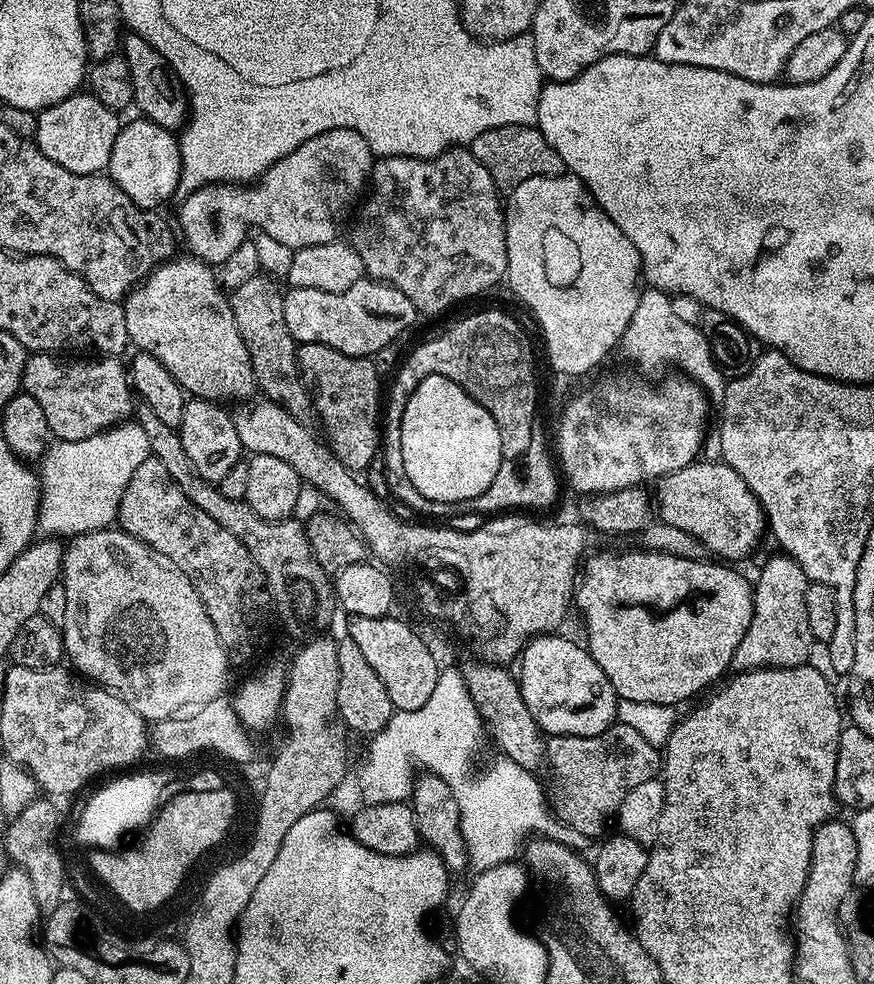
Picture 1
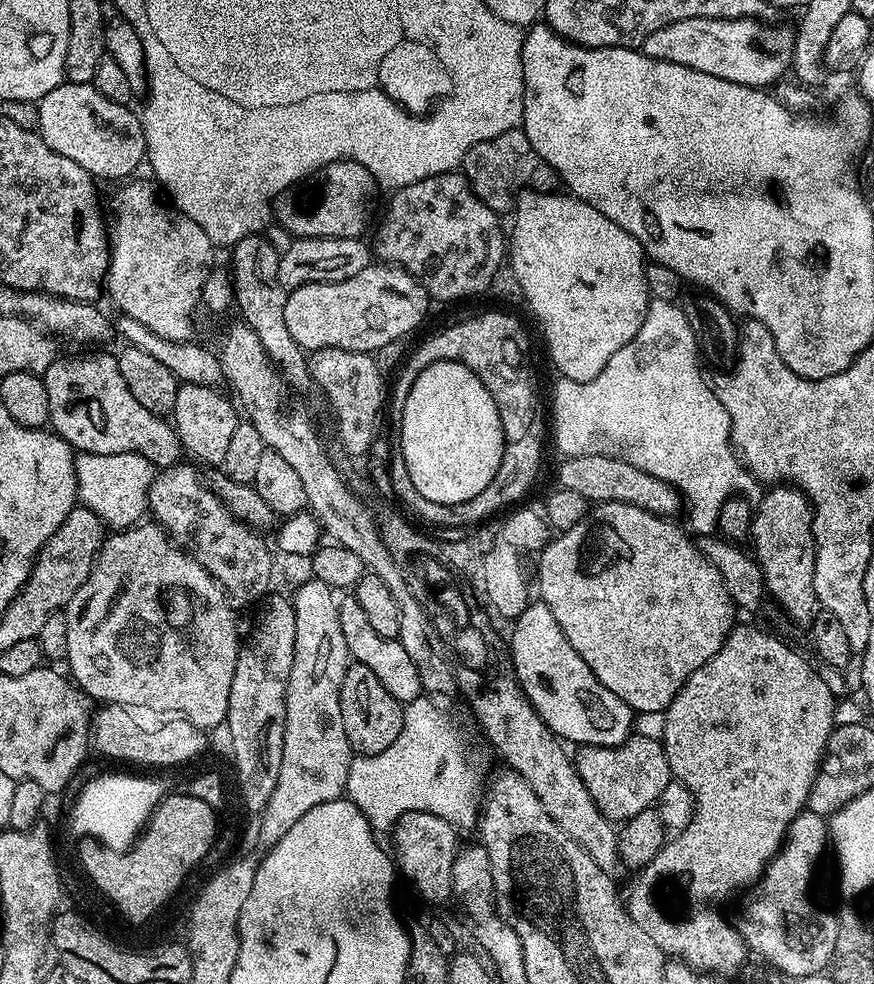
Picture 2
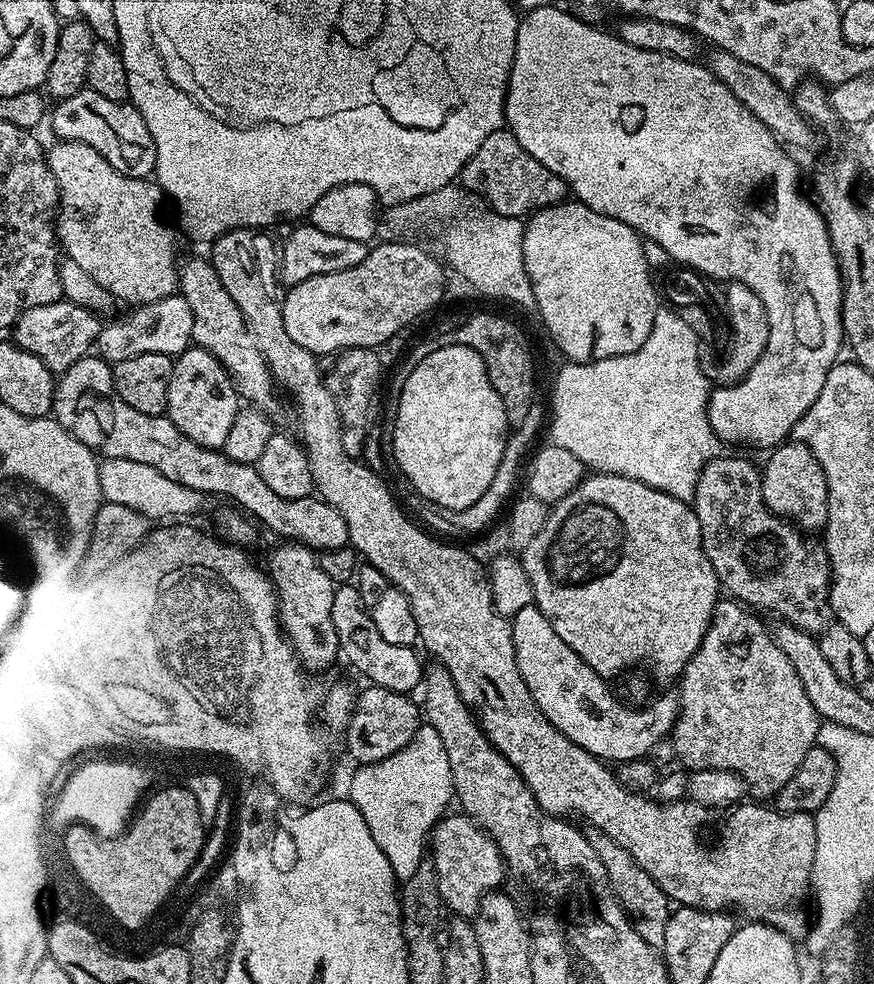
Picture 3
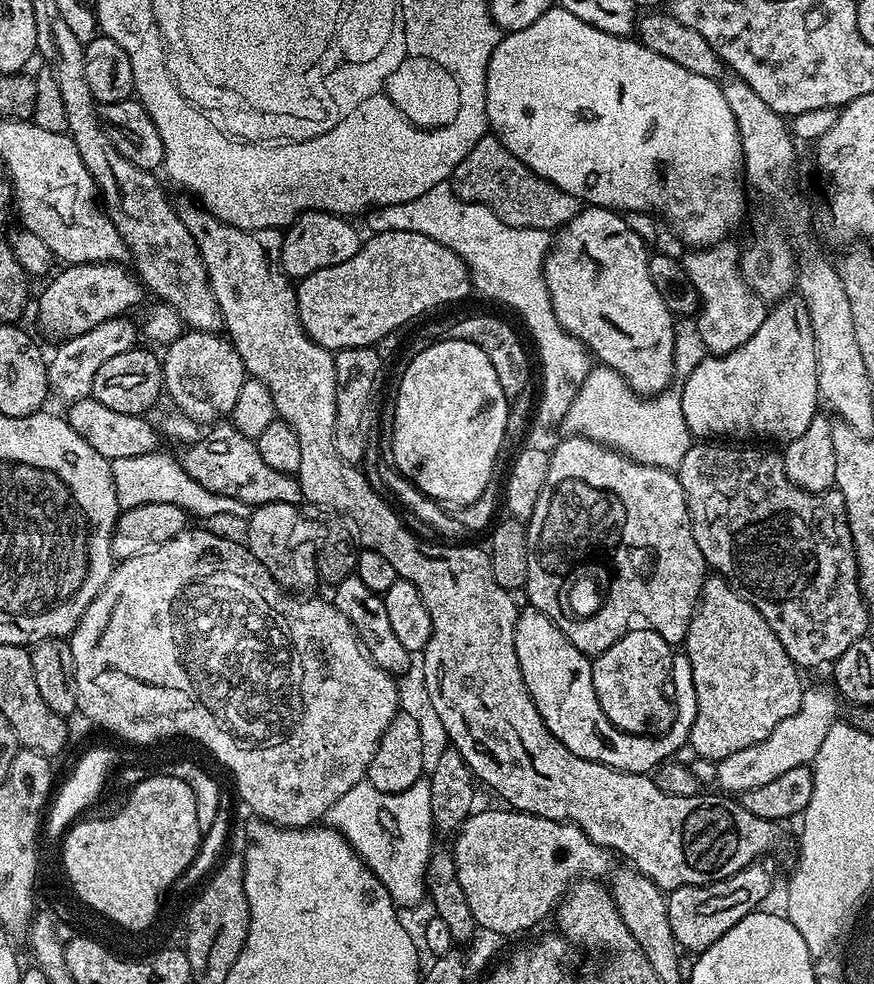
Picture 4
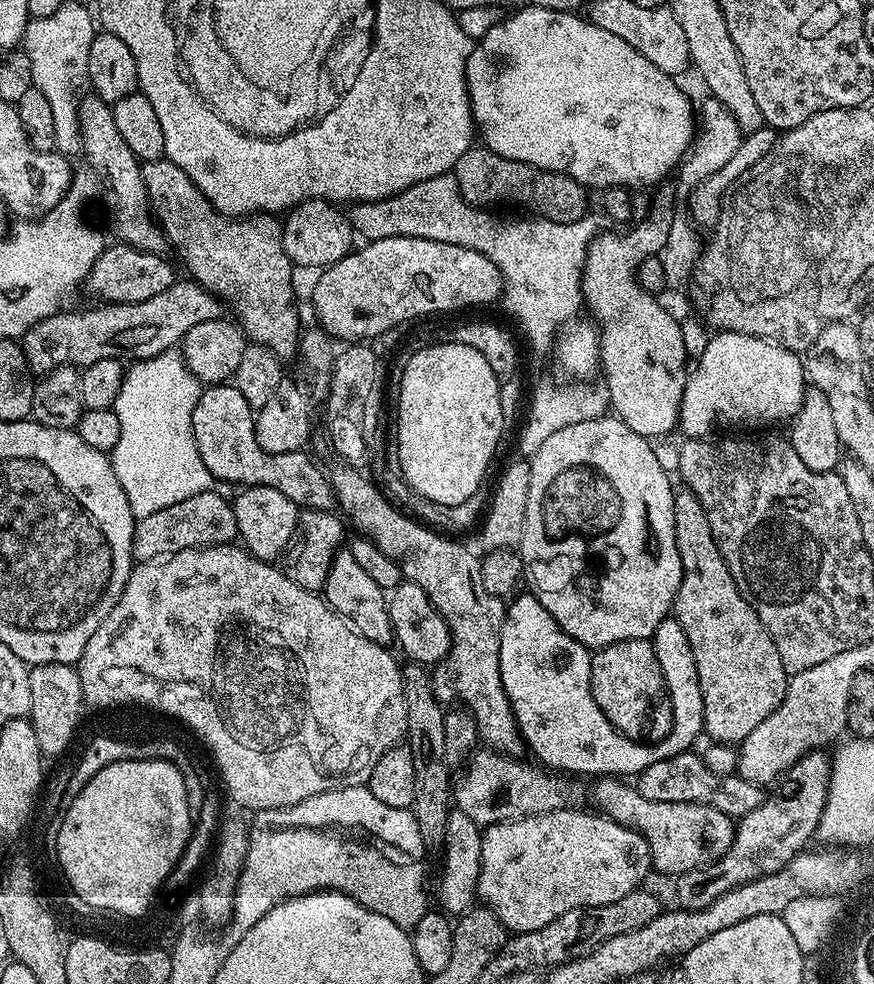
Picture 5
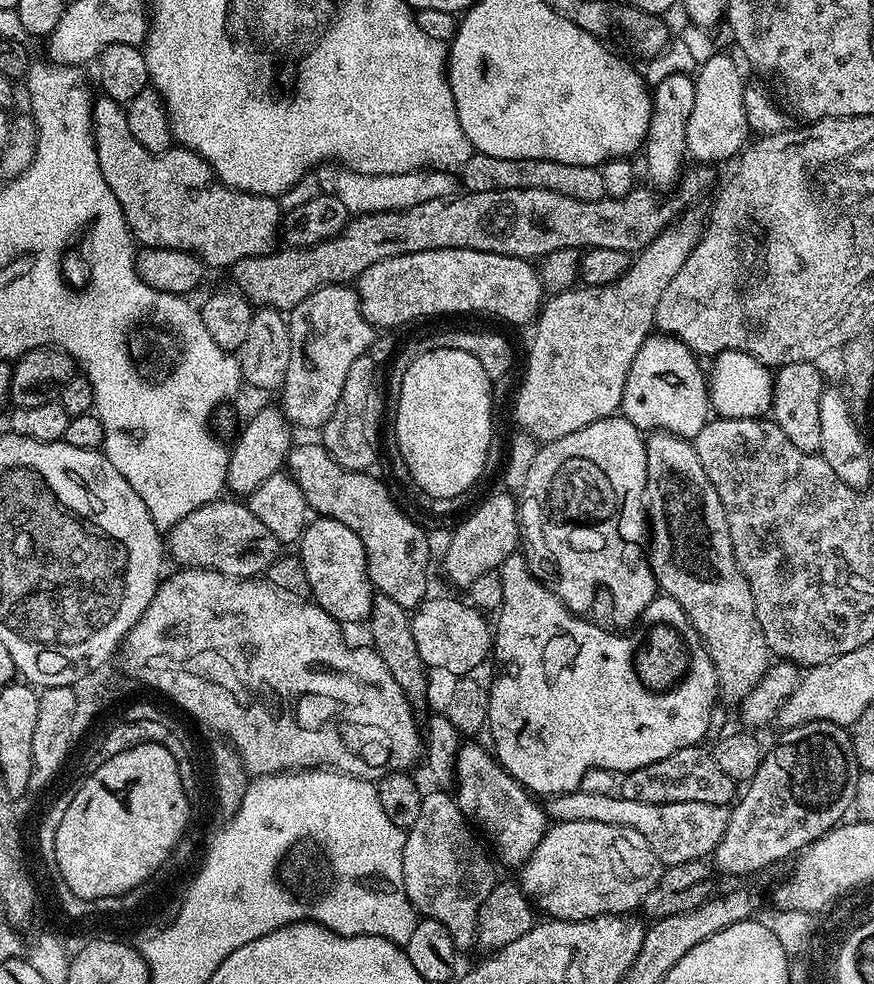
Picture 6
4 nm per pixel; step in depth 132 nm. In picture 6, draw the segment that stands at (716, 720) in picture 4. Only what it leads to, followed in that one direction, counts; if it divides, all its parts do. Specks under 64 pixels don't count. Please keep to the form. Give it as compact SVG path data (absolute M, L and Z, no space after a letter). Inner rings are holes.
M653 431L646 440L646 458L644 494L646 516L650 521L650 543L646 551L659 591L682 606L694 630L698 630L704 640L718 674L719 695L733 702L745 700L768 672L770 653L754 610L754 594L750 594L750 586L736 561L726 510L718 498L718 490L710 486L710 478L706 478L706 470L702 470L702 462L698 462L693 441L669 432Z

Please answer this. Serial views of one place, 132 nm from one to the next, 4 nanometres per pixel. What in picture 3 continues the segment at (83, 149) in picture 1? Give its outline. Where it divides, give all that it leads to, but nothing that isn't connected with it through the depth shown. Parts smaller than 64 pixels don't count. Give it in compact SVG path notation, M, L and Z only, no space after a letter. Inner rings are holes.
M86 86L78 94L59 101L55 107L50 112L50 124L52 120L52 128L60 140L82 142L98 150L98 154L102 154L102 158L106 158L106 162L110 162L110 166L118 170L118 174L148 178L155 173L154 138L150 138L150 130L146 130L142 114L138 114L138 110L130 102L102 98L102 94Z

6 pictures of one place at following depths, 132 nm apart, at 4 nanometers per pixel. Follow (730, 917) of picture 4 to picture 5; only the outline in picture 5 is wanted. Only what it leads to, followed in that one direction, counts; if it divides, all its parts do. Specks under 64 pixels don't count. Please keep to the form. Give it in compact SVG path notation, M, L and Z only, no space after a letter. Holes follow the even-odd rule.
M824 750L808 752L794 766L790 766L775 785L773 796L765 795L760 805L750 814L739 817L736 824L736 841L721 860L713 860L706 868L684 872L675 877L676 900L681 909L693 912L702 910L731 888L737 888L759 876L774 874L786 866L817 835L820 815L824 813L828 797L828 783L832 761Z

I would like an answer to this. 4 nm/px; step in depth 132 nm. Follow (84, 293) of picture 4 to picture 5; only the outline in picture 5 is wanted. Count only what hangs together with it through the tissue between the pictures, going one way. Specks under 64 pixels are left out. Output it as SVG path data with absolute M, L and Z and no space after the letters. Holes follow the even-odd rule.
M112 242L105 247L102 254L94 262L86 281L86 289L92 296L97 296L97 301L110 304L133 304L134 302L146 302L146 298L154 298L154 294L162 294L170 290L170 286L178 278L178 272L172 269L172 264L158 252L143 252L137 248L132 248L128 244Z

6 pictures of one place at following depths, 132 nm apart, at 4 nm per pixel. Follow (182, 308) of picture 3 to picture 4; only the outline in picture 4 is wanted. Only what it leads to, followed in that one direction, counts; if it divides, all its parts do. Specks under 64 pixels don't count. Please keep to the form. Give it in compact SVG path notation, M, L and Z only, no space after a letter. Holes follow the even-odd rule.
M115 316L112 320L102 322L102 326L94 326L94 330L86 330L86 334L67 337L61 343L64 345L53 356L51 353L48 360L48 386L53 397L57 396L66 402L87 400L91 397L94 374L98 374L102 362L137 347L137 329L135 332L126 321L124 316Z

